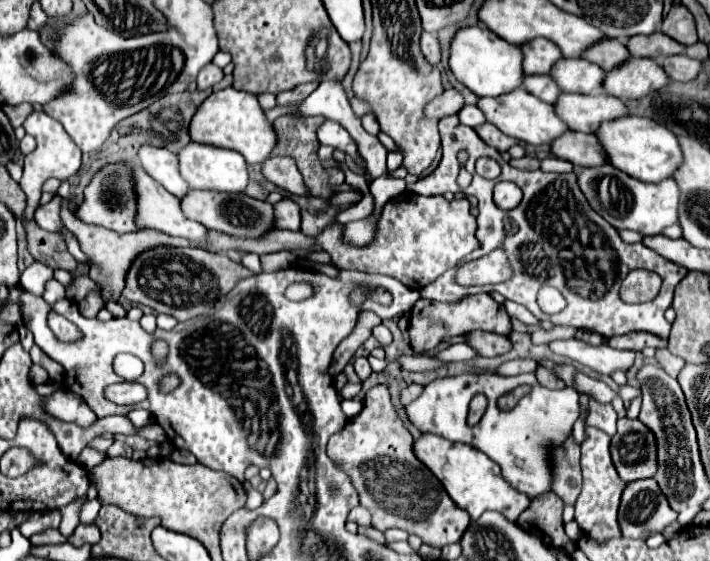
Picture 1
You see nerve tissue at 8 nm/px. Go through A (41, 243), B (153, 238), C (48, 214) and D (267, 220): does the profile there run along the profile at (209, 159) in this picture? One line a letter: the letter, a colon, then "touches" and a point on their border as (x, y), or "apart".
A: apart
B: apart
C: apart
D: touches (217, 190)

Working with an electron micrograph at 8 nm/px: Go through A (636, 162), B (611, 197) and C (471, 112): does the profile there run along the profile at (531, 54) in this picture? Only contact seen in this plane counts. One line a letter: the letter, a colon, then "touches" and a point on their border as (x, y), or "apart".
A: apart
B: apart
C: apart

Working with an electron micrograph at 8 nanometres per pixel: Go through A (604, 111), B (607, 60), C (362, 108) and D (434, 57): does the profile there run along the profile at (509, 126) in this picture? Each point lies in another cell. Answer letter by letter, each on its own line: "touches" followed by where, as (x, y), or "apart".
A: touches (561, 117)
B: apart
C: apart
D: apart

